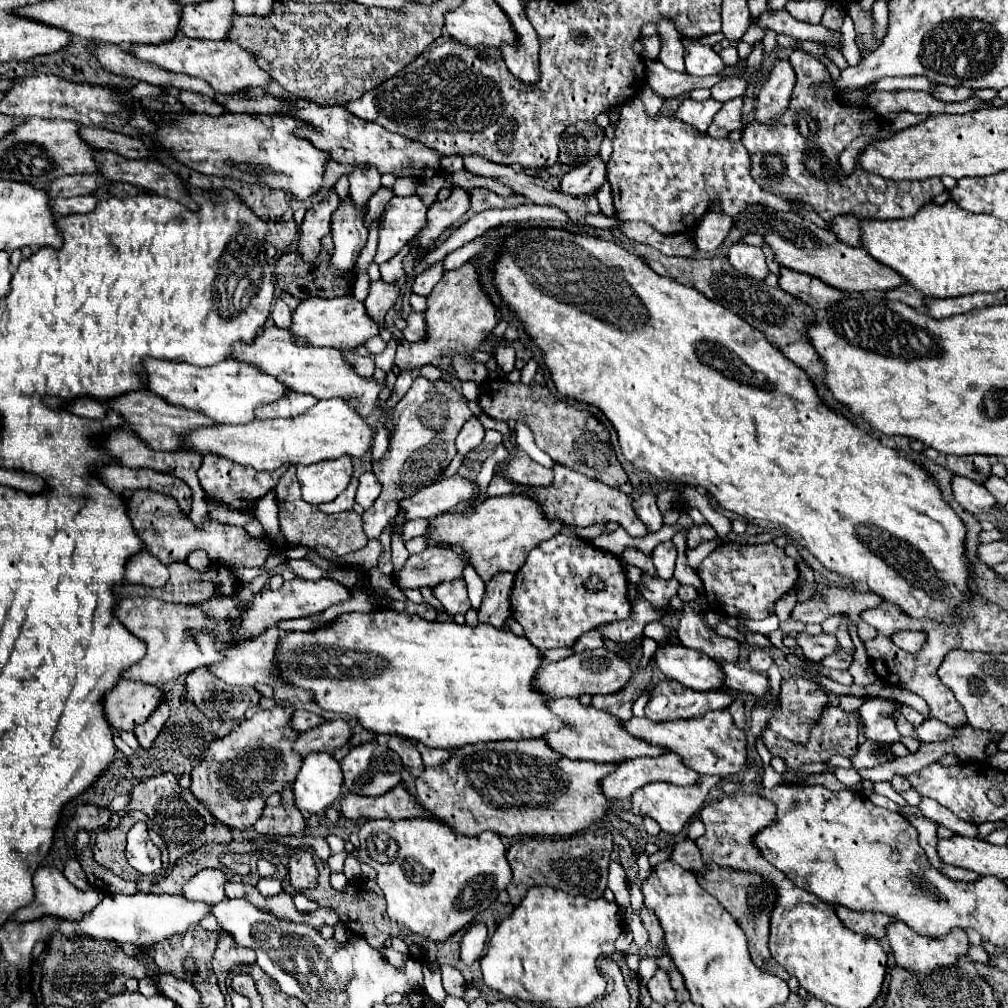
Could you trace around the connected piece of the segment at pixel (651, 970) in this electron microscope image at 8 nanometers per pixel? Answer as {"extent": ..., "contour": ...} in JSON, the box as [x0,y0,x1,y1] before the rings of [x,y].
{"extent":[637,957,658,986],"contour":[[[645,957],[640,961],[639,969],[637,971],[637,976],[639,979],[639,985],[641,980],[642,986],[647,986],[649,980],[655,974],[655,971],[658,969],[658,966],[655,960],[651,957]]]}

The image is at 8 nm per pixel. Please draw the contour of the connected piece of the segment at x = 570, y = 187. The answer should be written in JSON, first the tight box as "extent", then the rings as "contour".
{"extent":[561,157,605,197],"contour":[[[599,157],[589,159],[585,165],[571,169],[561,179],[561,193],[571,197],[597,197],[597,191],[605,183],[605,163]]]}

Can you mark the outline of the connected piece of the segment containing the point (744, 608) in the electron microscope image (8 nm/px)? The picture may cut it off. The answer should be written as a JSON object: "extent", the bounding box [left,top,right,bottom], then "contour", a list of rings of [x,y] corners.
{"extent":[699,543,799,619],"contour":[[[721,543],[699,565],[699,577],[703,581],[707,605],[723,617],[765,619],[775,613],[775,603],[787,593],[797,591],[799,569],[797,563],[773,543],[763,545],[739,545]]]}

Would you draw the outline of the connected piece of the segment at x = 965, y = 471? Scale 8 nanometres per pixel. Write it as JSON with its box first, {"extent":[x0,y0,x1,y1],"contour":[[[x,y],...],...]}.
{"extent":[925,449,991,483],"contour":[[[925,449],[925,455],[935,461],[937,465],[945,465],[951,473],[955,475],[965,475],[977,483],[983,483],[987,479],[987,475],[991,473],[991,463],[989,457],[985,455],[965,455],[965,457],[957,457],[957,455],[945,455],[937,449]]]}

